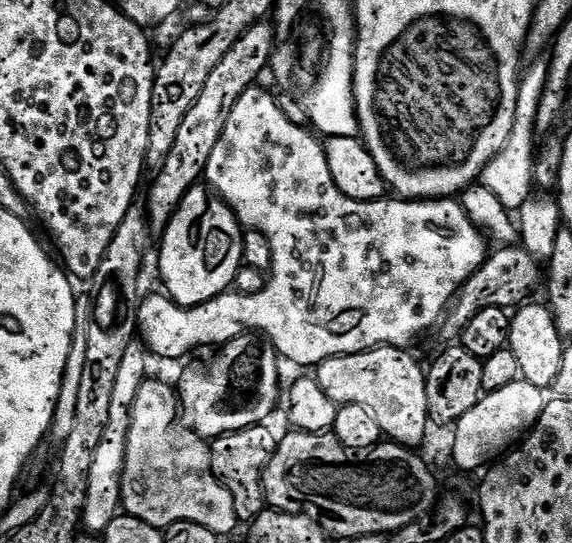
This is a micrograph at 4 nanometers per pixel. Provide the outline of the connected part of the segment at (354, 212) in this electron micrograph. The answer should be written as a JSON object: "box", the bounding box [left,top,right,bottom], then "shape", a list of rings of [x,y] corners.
{"box":[138,85,488,369],"shape":[[[262,85],[249,87],[240,97],[240,101],[236,101],[236,105],[224,125],[220,141],[216,141],[216,149],[212,149],[212,157],[208,157],[204,179],[234,210],[234,216],[237,217],[243,228],[259,231],[264,233],[264,237],[268,237],[270,244],[277,249],[274,265],[266,280],[266,288],[255,295],[227,293],[209,299],[199,307],[181,307],[165,293],[150,295],[147,299],[145,296],[138,308],[138,330],[141,342],[146,344],[151,356],[159,355],[162,359],[182,359],[185,355],[192,354],[197,347],[221,348],[243,333],[257,333],[259,336],[265,337],[285,362],[287,359],[288,362],[295,363],[298,367],[310,367],[310,369],[317,368],[318,364],[325,359],[331,359],[337,355],[355,355],[361,351],[371,351],[374,347],[387,345],[405,348],[410,345],[406,343],[412,342],[417,335],[424,334],[438,318],[439,322],[447,314],[448,308],[453,304],[458,292],[462,290],[462,284],[468,281],[468,277],[472,277],[474,271],[480,269],[480,265],[485,263],[488,254],[487,236],[466,215],[461,202],[455,201],[453,198],[407,201],[401,197],[383,197],[374,202],[366,202],[345,196],[337,187],[336,181],[333,180],[332,172],[328,167],[326,149],[320,142],[319,136],[305,126],[293,124],[277,105],[275,96],[269,95]]]}

